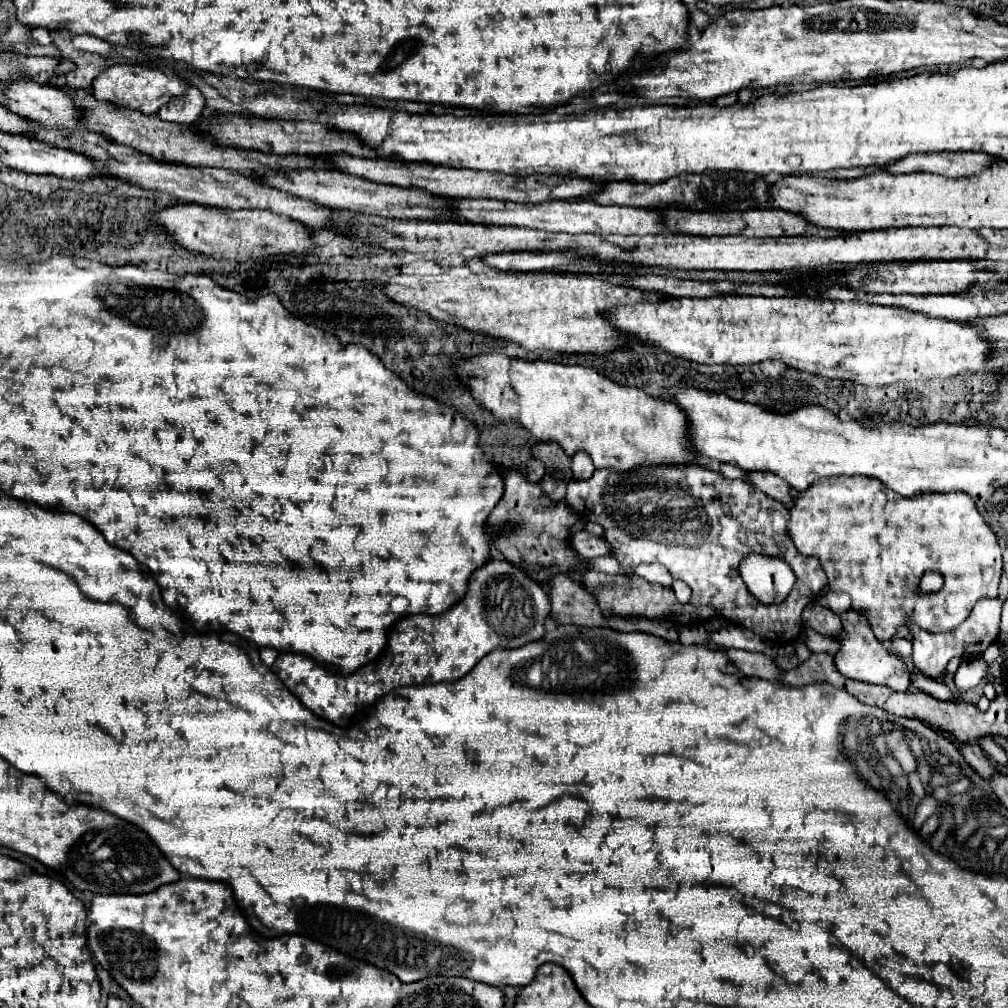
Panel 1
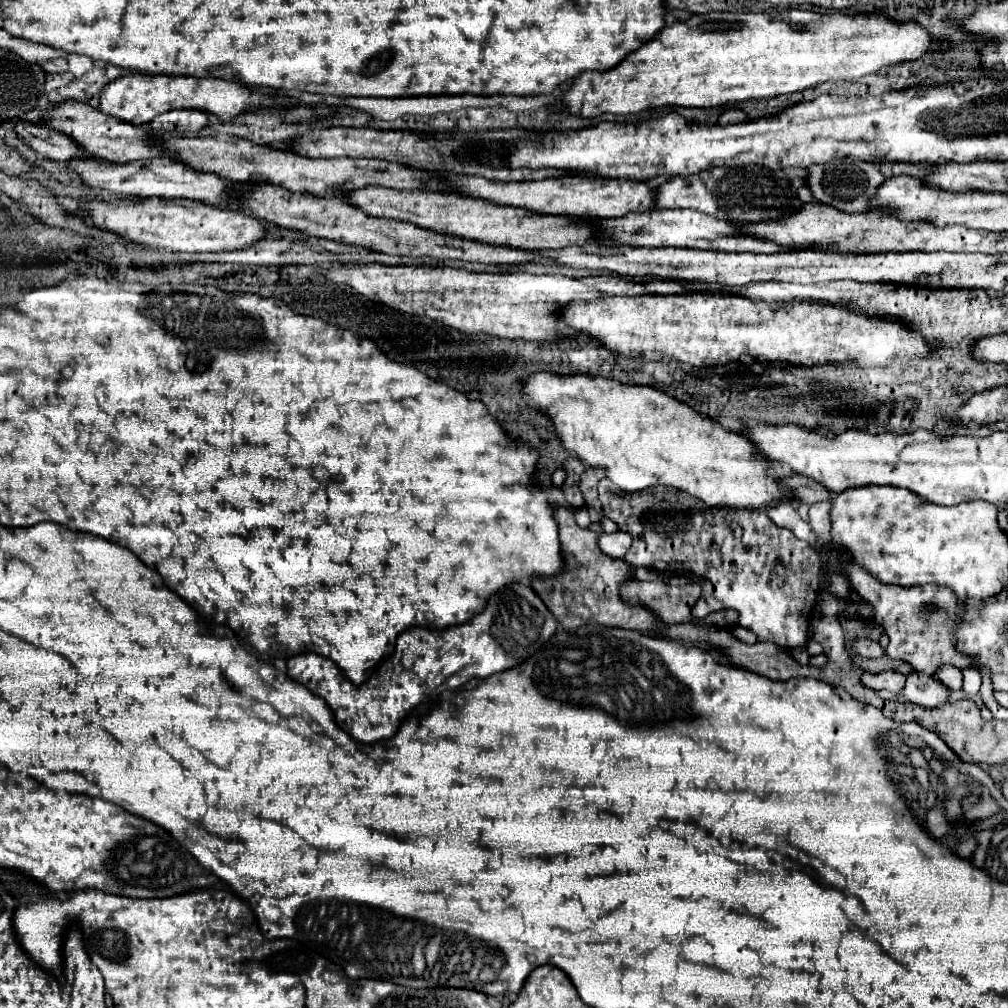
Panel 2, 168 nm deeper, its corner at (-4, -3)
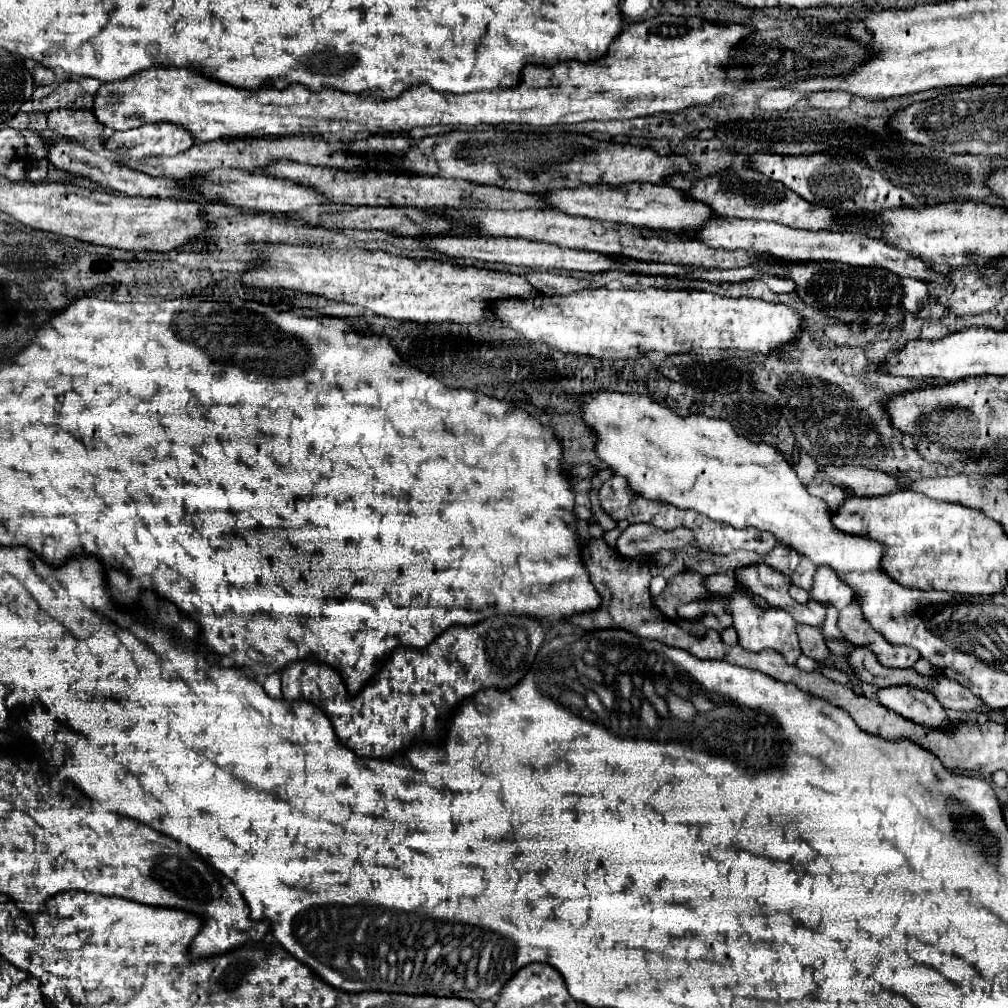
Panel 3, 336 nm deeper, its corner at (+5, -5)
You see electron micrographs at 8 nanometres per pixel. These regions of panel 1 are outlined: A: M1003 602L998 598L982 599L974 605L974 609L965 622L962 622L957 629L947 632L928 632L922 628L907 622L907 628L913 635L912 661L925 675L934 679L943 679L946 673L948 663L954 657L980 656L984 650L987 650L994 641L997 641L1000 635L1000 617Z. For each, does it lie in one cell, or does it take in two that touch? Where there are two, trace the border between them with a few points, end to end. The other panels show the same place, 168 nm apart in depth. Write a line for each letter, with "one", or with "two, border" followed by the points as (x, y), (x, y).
A: one

